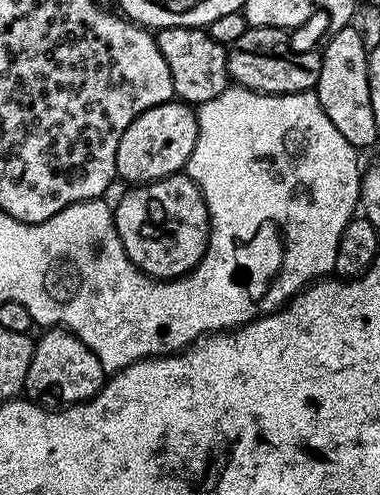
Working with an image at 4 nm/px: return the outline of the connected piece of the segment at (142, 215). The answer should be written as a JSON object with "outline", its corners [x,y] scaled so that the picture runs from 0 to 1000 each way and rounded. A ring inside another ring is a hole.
{"outline":[[[466,347],[453,349],[445,358],[426,358],[411,366],[392,366],[384,374],[358,374],[337,380],[332,386],[337,390],[329,392],[313,408],[300,408],[297,414],[308,475],[329,499],[329,515],[339,515],[345,529],[389,560],[447,564],[455,560],[479,560],[482,554],[500,552],[503,545],[513,541],[513,533],[539,515],[539,507],[545,505],[545,481],[555,475],[555,436],[545,430],[545,412],[539,410],[534,390],[524,384],[521,374],[479,347]]]}

